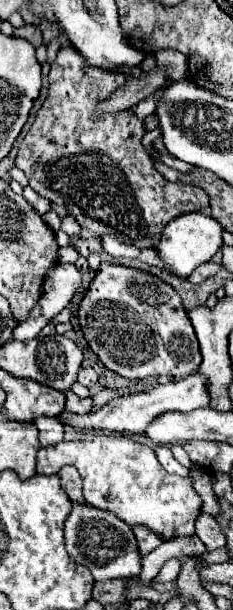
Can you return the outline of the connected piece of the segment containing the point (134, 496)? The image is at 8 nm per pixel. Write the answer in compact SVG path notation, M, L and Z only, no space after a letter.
M96 434L90 440L58 442L40 448L36 456L38 474L56 474L66 464L80 472L84 498L90 506L110 510L130 526L144 524L166 540L194 534L194 520L200 514L202 498L192 486L192 476L168 474L150 446L134 442L126 434Z

